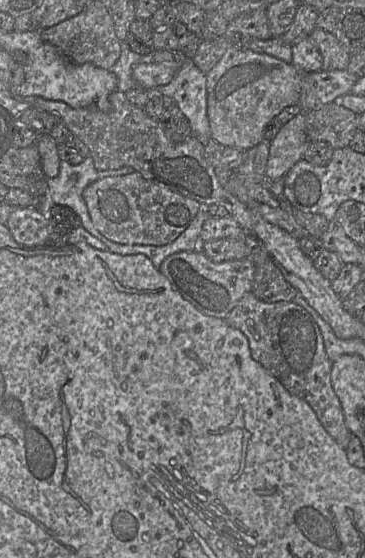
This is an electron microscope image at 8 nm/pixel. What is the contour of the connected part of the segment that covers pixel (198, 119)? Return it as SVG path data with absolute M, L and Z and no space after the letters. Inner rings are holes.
M187 58L173 80L163 86L147 89L148 94L172 99L187 118L193 136L205 146L211 139L207 117L207 81L204 74Z

